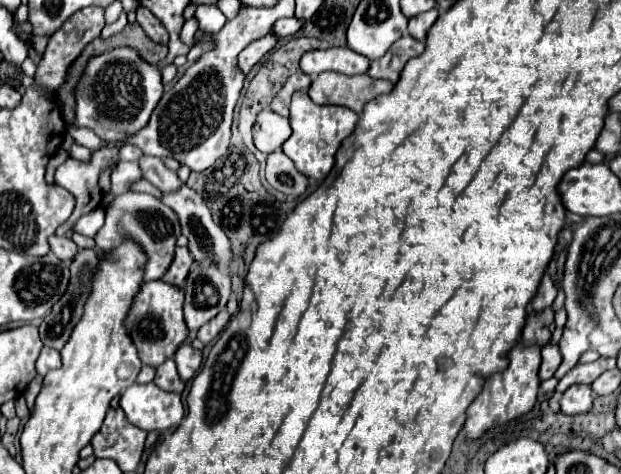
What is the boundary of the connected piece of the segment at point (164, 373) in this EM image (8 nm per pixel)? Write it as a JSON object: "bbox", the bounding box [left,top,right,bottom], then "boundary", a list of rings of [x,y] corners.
{"bbox":[154,358,184,394],"boundary":[[[172,358],[158,366],[154,382],[156,382],[156,386],[160,386],[160,388],[164,388],[164,390],[170,390],[170,392],[182,394],[182,390],[184,390],[184,382],[180,380],[180,376],[178,376],[178,372],[176,372],[176,364],[174,364]]]}

